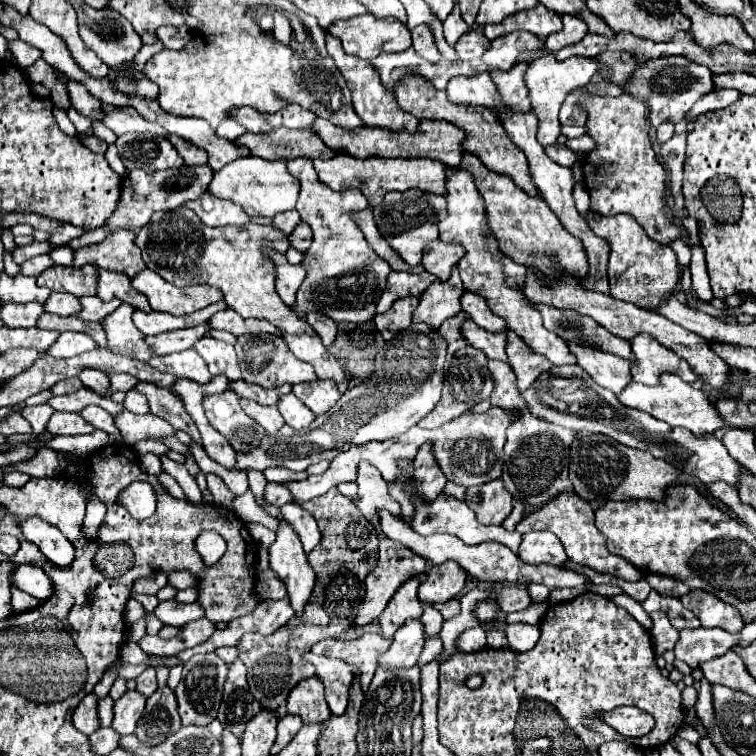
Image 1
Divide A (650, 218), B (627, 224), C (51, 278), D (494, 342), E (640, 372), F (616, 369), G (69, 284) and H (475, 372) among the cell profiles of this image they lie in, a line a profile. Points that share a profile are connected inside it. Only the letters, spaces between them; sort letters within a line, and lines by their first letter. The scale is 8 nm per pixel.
A
B
C G
D
E
F
H

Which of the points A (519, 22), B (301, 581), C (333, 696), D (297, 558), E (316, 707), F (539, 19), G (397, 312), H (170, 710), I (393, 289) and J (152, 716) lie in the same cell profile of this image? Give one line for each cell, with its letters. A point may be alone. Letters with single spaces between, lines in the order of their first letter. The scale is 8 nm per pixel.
A F
B D
C
E
G
H J
I

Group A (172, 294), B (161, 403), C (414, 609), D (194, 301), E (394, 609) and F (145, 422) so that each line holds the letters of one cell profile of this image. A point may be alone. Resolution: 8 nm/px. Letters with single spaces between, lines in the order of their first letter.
A D
B
C E
F

